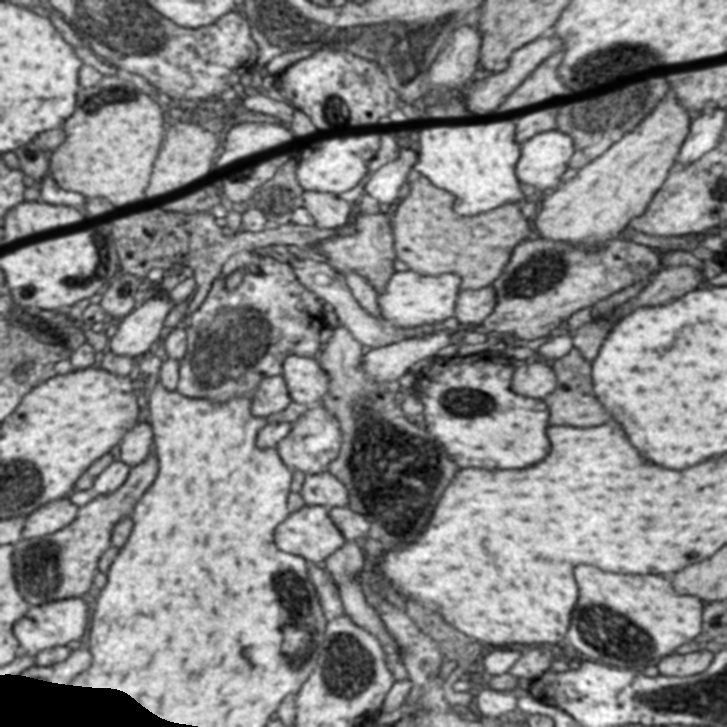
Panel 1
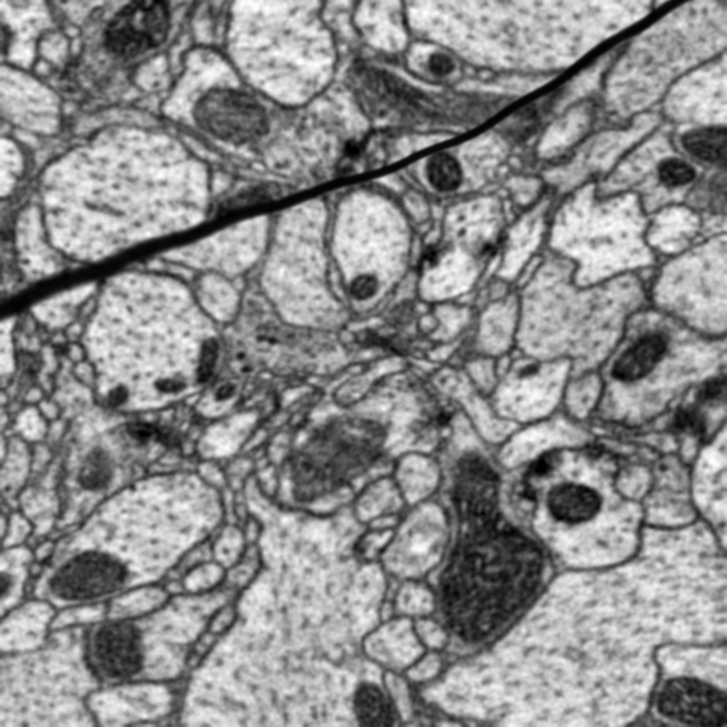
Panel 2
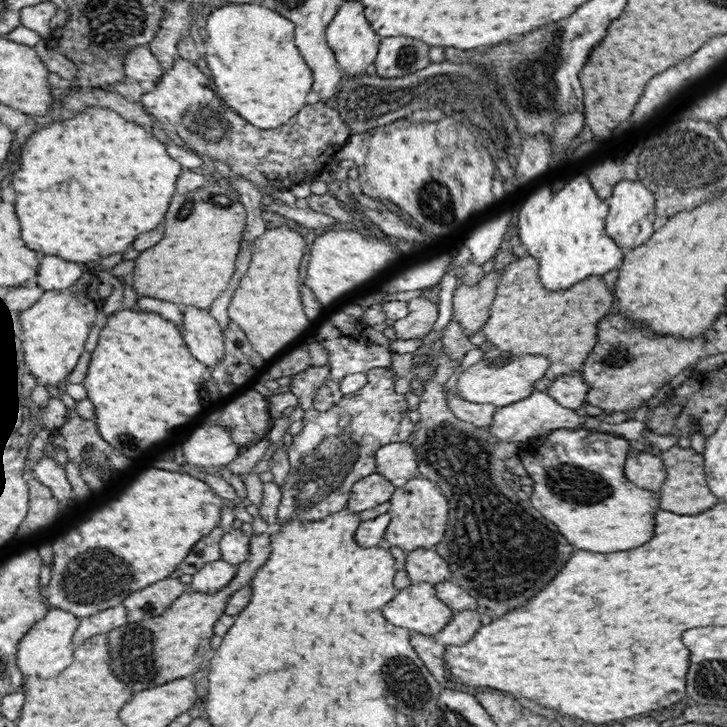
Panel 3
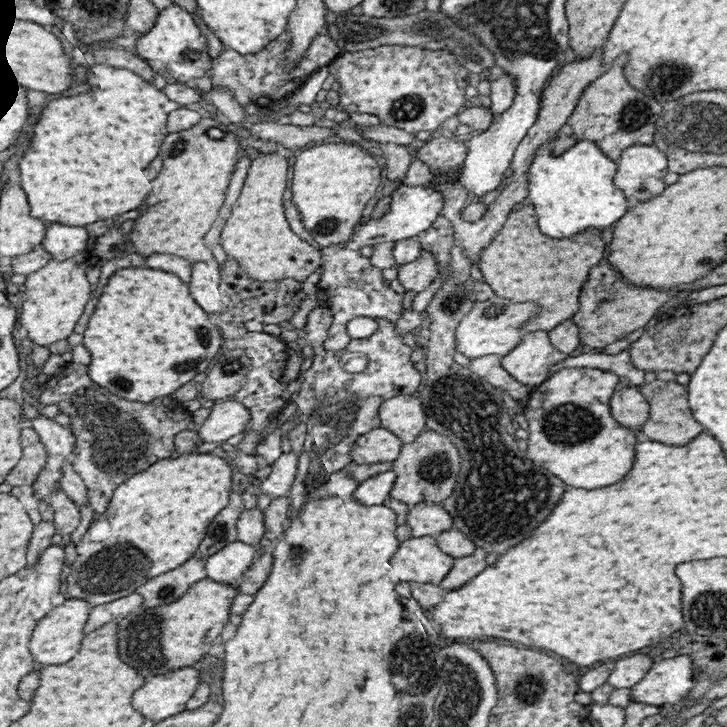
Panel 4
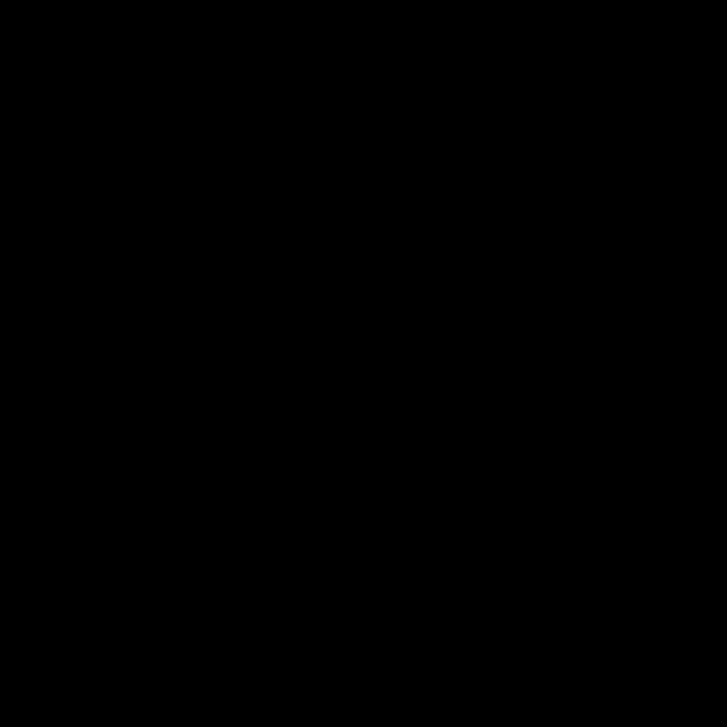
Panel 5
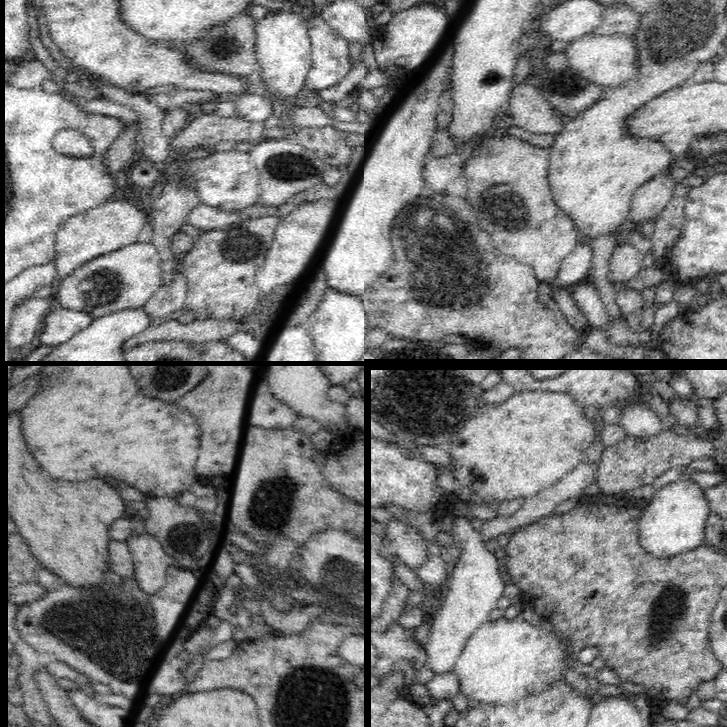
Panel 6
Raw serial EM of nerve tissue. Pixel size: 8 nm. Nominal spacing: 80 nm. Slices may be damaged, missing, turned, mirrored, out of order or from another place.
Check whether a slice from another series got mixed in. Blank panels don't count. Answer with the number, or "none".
6

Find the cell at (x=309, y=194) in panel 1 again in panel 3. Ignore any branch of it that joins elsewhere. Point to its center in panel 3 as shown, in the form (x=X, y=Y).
(x=421, y=317)

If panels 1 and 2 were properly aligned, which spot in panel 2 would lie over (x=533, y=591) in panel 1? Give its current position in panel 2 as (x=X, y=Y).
(x=611, y=680)

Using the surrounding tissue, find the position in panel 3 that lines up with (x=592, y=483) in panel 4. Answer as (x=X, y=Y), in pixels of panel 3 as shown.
(x=600, y=547)

